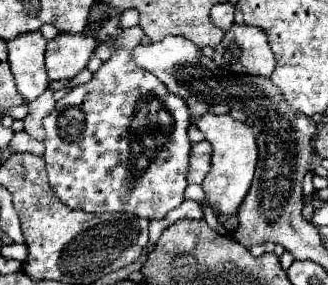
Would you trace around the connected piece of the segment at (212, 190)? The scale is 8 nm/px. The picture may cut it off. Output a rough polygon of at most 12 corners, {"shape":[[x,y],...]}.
{"shape":[[228,114],[196,120],[212,144],[202,182],[210,208],[236,214],[258,160],[250,126]]}

